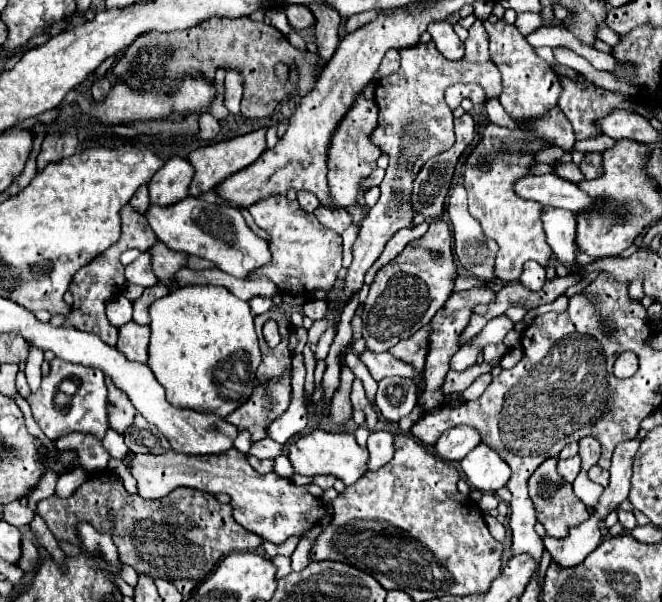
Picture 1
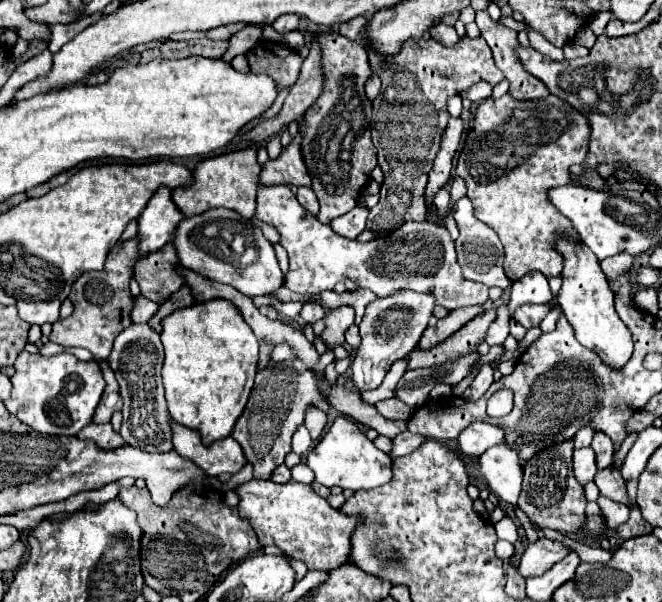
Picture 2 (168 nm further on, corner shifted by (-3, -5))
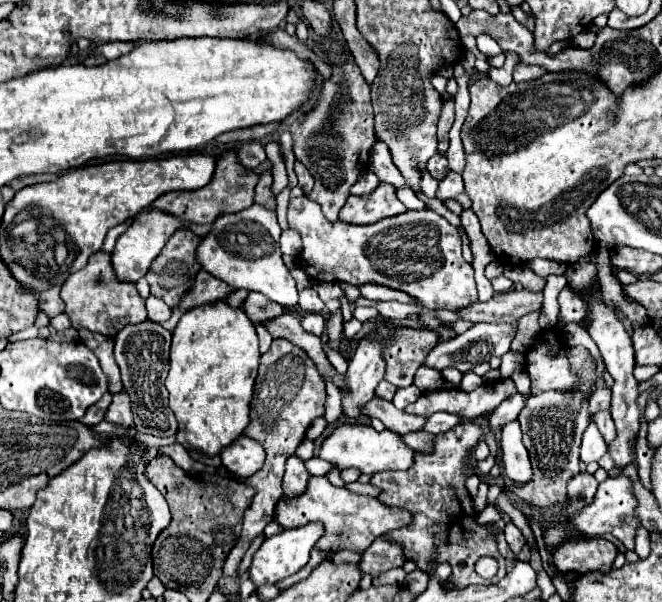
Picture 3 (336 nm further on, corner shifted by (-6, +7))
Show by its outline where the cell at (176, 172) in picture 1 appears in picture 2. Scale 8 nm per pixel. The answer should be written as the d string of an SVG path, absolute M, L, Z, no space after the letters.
M159 186L153 198L147 202L145 210L139 216L139 238L141 238L141 254L147 256L159 250L163 244L171 242L173 230L181 222L181 210L171 198L169 186Z

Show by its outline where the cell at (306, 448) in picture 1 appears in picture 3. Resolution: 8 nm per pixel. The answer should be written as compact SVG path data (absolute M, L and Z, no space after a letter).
M344 424L324 440L320 448L320 458L334 462L338 470L354 466L360 468L364 474L376 474L384 470L408 470L414 464L414 450L408 448L402 442L402 436L398 436L392 430L376 432L372 426Z

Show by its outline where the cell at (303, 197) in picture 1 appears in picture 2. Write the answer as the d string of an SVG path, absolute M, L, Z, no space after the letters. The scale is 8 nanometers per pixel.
M299 188L299 192L297 192L297 200L299 200L299 204L301 204L307 212L311 212L313 216L319 212L317 196L315 196L315 192L313 192L311 188Z

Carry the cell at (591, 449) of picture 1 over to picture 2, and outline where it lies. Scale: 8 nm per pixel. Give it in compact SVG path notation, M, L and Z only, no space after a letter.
M597 432L593 436L591 448L595 450L595 458L597 458L597 468L599 470L605 470L607 466L611 466L611 462L613 462L613 444L611 444L611 440L607 440L607 434Z

